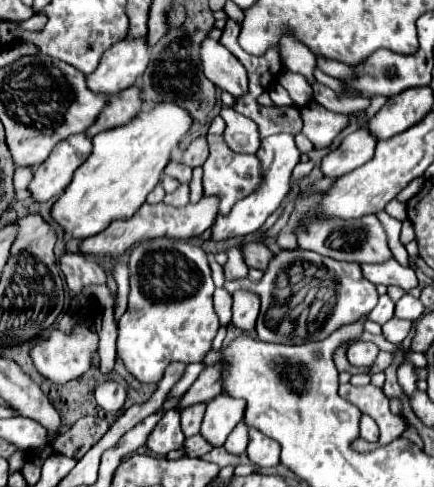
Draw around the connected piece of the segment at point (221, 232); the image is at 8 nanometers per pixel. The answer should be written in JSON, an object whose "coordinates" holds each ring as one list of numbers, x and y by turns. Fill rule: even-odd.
{"coordinates":[[275,134,275,136,269,136,269,138,261,140,261,146,257,150,257,158,259,158,259,164,261,164,259,188,253,194,249,194,247,198,243,198,239,204,235,204,231,208,231,214,217,216,217,220,211,228,211,240,221,242,221,240,227,240,227,238,247,236,247,234,257,232,259,226,267,220,269,214,273,214,277,210,283,196,287,194,289,176,291,176,291,170,297,164,297,146,293,142,293,136,291,134]]}

